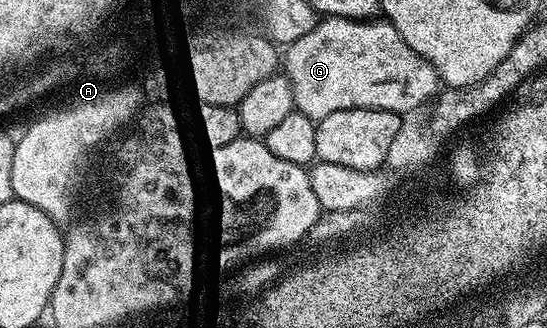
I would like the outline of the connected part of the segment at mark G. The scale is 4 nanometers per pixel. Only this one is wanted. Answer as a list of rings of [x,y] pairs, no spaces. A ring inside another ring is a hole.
[[[327,16],[320,19],[313,30],[309,30],[309,34],[305,34],[305,38],[297,38],[297,42],[286,45],[285,48],[285,75],[291,84],[293,90],[293,98],[295,99],[296,109],[304,112],[310,120],[316,122],[324,120],[329,114],[333,114],[337,110],[349,110],[350,108],[380,108],[381,110],[389,110],[390,112],[397,112],[404,114],[420,107],[429,96],[434,97],[437,92],[437,77],[435,75],[435,67],[429,63],[425,58],[421,58],[412,50],[401,38],[401,34],[397,34],[397,30],[393,25],[380,22],[380,24],[371,24],[375,22],[368,22],[367,20],[349,20],[346,16]]]

